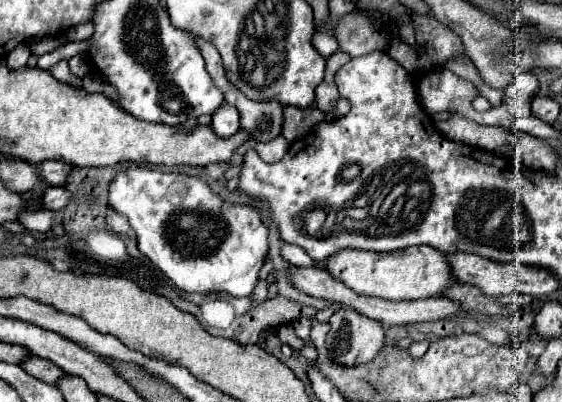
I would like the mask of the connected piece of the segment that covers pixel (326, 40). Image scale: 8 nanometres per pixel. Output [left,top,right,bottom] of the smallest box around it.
[313,22,337,58]

